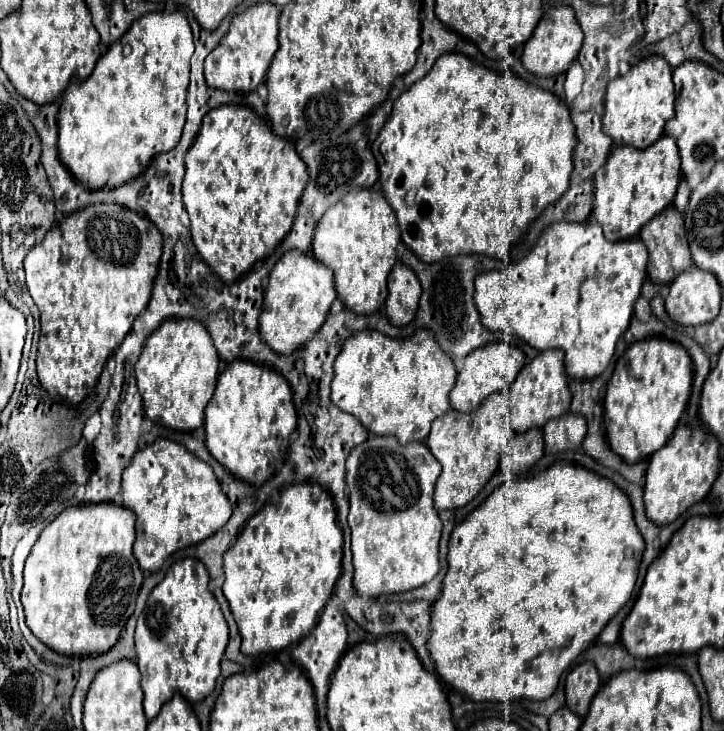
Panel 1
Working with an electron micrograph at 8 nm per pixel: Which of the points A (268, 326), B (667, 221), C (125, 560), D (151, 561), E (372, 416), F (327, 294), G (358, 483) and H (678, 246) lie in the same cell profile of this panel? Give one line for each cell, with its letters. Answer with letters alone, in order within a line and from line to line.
A F
B H
C
D
E
G

